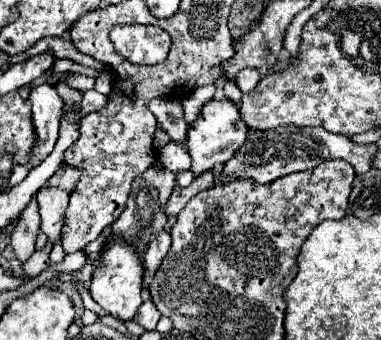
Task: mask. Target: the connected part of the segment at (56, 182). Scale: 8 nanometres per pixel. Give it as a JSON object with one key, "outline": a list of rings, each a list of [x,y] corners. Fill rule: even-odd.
{"outline":[[[64,164],[64,166],[60,166],[60,168],[58,168],[58,172],[56,172],[48,182],[46,182],[46,186],[64,188],[66,192],[70,192],[70,194],[72,194],[72,192],[76,190],[76,184],[78,184],[80,176],[82,176],[82,172],[80,172],[78,168]]]}

